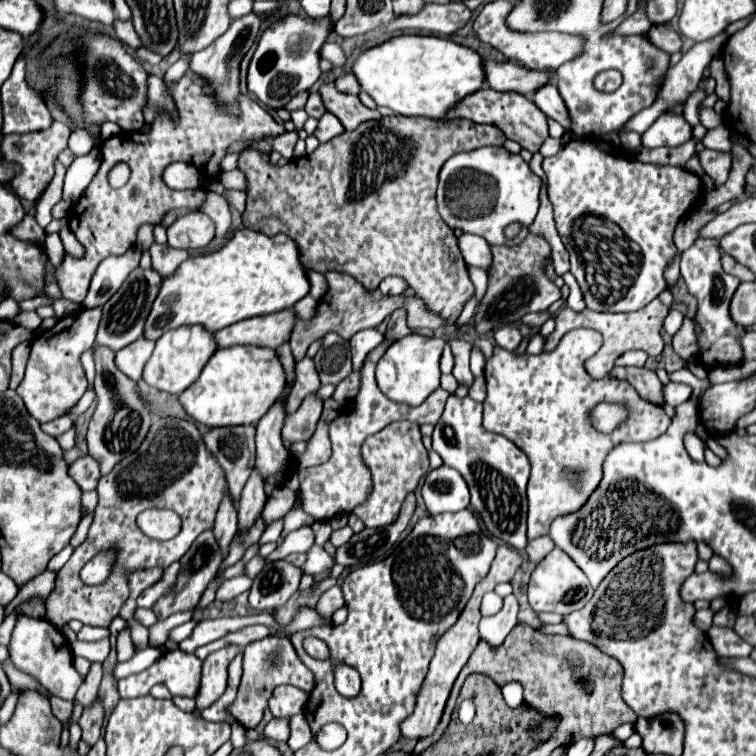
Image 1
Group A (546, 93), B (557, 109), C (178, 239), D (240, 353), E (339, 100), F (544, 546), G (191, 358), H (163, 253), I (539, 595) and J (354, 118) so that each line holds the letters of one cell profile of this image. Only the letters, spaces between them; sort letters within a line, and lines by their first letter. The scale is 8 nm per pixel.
A B
C
D
E J
F
G
H
I

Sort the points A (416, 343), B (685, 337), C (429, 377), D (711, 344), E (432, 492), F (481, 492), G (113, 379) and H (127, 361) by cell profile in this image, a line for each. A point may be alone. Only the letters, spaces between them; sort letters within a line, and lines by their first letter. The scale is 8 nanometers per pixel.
A C
B
D
E
F
G
H

